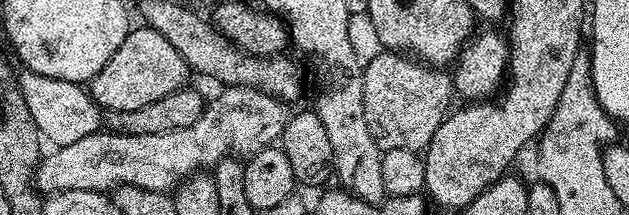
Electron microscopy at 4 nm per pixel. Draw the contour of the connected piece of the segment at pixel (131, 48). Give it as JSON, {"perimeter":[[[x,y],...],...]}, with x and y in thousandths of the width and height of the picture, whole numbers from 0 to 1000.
{"perimeter":[[[223,126],[207,140],[202,177],[196,177],[196,214],[176,251],[170,307],[164,307],[164,326],[157,326],[157,344],[140,377],[138,423],[148,470],[173,521],[221,512],[221,493],[253,474],[266,456],[266,437],[302,386],[304,321],[285,233],[278,233],[278,214],[272,214],[272,195],[266,195],[253,140]]]}

